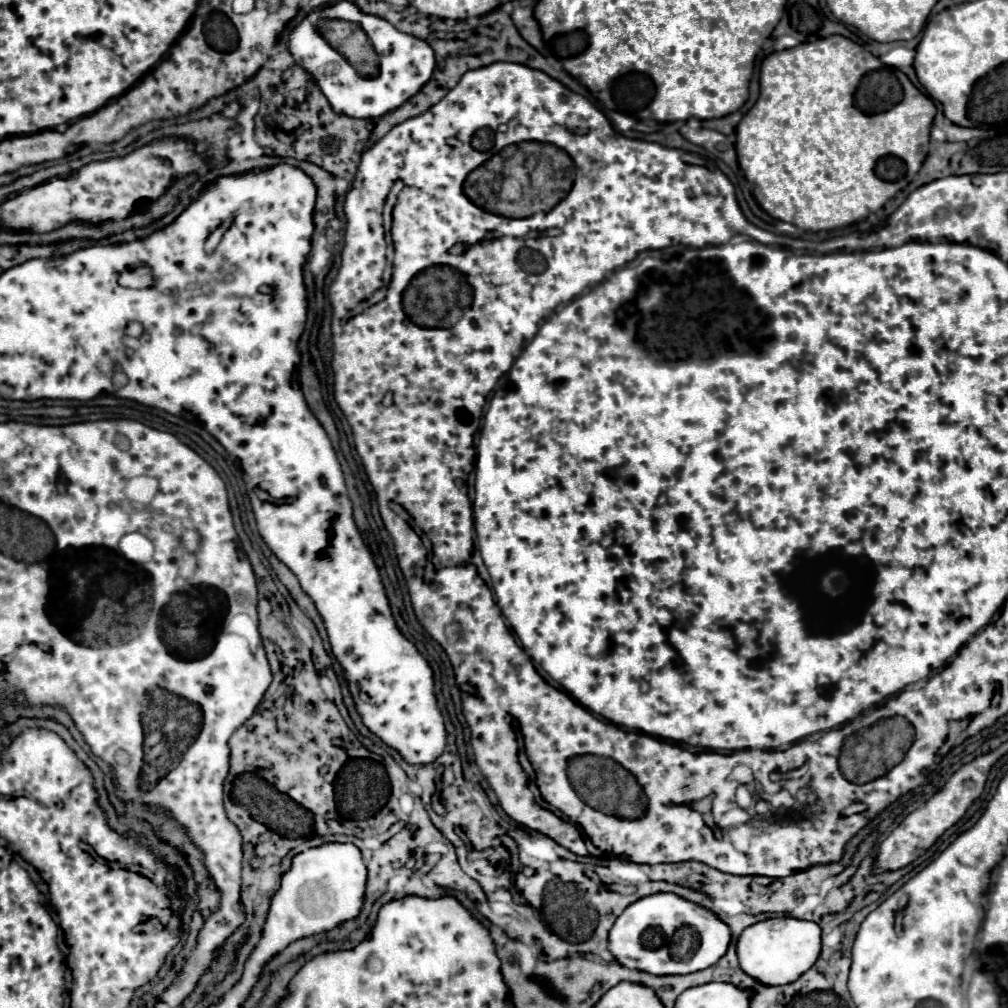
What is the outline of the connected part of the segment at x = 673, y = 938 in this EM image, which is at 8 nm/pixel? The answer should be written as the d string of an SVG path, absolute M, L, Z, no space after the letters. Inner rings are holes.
M652 894L630 904L614 922L608 950L626 968L650 974L690 974L714 966L728 950L730 928L710 910L676 894Z

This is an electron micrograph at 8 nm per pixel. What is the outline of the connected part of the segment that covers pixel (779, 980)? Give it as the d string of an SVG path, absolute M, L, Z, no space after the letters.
M792 916L768 918L748 926L736 944L740 968L754 980L766 986L780 986L798 980L814 966L820 954L820 926L816 922L798 920Z

